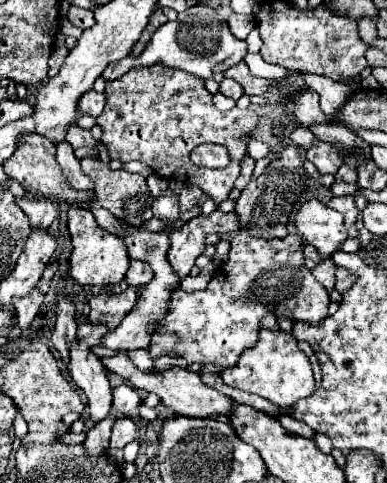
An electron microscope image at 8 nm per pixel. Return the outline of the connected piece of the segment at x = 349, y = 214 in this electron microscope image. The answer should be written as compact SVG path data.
M346 195L346 197L332 197L328 201L328 207L330 209L336 209L344 215L344 223L346 223L346 229L350 229L354 223L356 223L356 217L358 217L358 209L354 205L354 197L352 195Z

